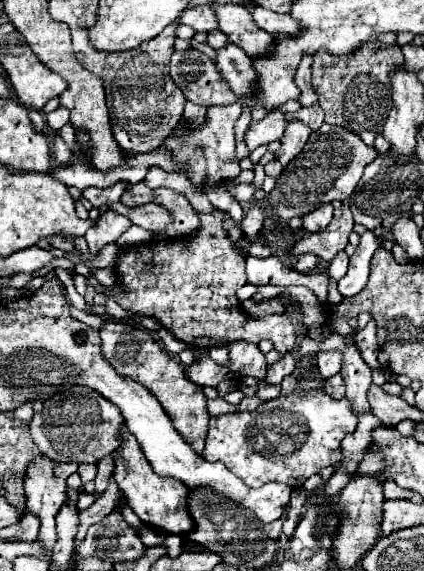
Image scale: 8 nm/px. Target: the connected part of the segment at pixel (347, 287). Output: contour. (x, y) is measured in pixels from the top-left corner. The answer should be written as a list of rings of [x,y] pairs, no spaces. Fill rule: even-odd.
[[[366,230],[362,234],[360,246],[356,248],[354,256],[350,258],[350,268],[348,272],[338,280],[338,290],[344,298],[356,296],[358,292],[362,292],[362,288],[368,282],[370,276],[370,260],[372,254],[378,250],[378,236],[374,236],[372,230]]]

